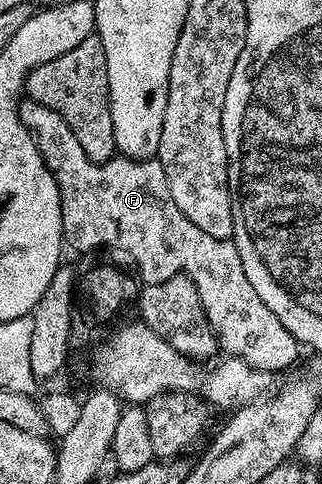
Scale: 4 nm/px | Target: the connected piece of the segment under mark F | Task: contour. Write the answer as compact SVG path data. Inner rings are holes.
M30 98L20 99L19 121L31 131L41 158L59 187L63 238L68 249L91 252L94 248L112 248L115 252L124 252L139 267L143 284L164 284L174 276L188 276L197 286L201 306L215 337L219 339L220 349L227 356L242 358L250 368L278 374L298 358L301 351L299 341L289 334L289 330L285 330L281 318L277 318L277 314L273 314L273 310L261 302L257 290L249 286L249 278L245 278L245 266L241 266L241 254L234 242L218 240L205 234L205 230L197 230L197 226L193 226L193 222L189 222L181 210L177 210L177 202L173 202L173 194L169 194L169 182L159 159L130 160L128 156L116 155L109 162L95 164L85 150L81 150L81 142L77 142L65 118L61 118L57 110L49 110L49 106L41 106Z

